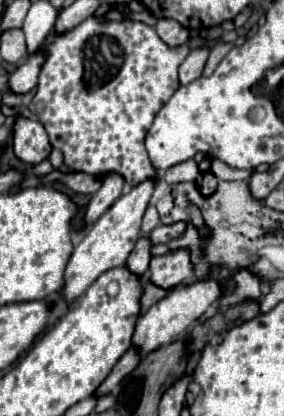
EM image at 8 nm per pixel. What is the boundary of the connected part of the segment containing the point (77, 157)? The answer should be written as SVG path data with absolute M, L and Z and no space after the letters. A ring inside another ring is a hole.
M97 17L85 19L65 35L49 35L43 43L49 53L41 73L37 93L29 103L29 111L43 123L49 141L65 155L65 165L73 171L105 177L117 173L127 185L135 187L145 179L159 181L157 169L151 165L145 151L145 133L151 127L157 111L179 89L177 69L189 53L187 45L169 47L159 39L153 27L139 21L105 21Z

